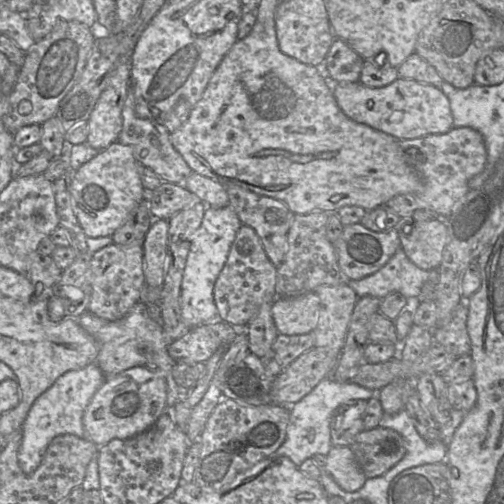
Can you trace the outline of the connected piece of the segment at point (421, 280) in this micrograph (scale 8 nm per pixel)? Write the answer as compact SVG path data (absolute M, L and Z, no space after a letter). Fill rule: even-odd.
M399 248L378 271L358 280L347 280L346 283L355 291L358 298L372 296L381 299L389 293L395 292L406 297L409 303L419 305L417 297L423 285L429 280L434 281L436 285L437 269L424 270L417 267L408 259L404 251Z

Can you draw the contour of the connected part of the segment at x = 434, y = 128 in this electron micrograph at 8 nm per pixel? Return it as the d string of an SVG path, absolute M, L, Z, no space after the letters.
M401 77L383 87L368 87L359 81L340 82L333 84L332 93L348 118L399 140L444 134L454 127L448 98L431 84Z

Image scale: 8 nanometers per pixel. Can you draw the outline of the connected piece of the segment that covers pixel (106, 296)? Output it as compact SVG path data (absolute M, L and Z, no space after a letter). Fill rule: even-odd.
M137 240L127 245L112 243L92 255L88 312L108 321L116 321L140 301L141 291L146 284L143 272L143 242L144 240Z

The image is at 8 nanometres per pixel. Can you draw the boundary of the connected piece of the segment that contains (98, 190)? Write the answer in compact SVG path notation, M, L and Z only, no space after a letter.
M116 141L100 150L94 158L72 174L70 185L72 208L87 237L112 236L125 223L129 213L145 198L145 188L140 175L141 167L144 166L136 161L132 147Z

